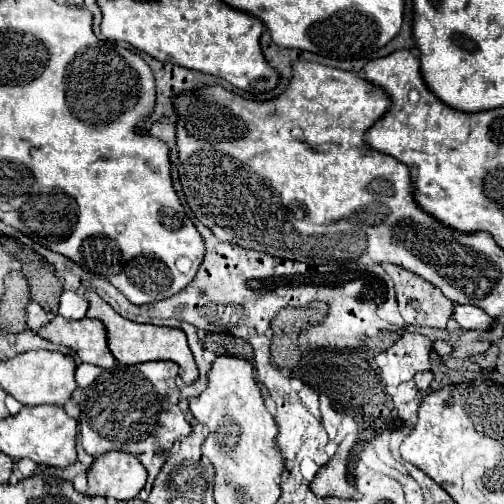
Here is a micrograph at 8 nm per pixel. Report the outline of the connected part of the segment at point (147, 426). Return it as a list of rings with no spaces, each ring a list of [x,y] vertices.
[[[144,362],[136,366],[116,364],[104,370],[94,384],[82,390],[80,434],[84,450],[98,458],[110,450],[128,454],[166,452],[182,436],[190,434],[190,424],[178,408],[180,390],[176,386],[176,362]]]

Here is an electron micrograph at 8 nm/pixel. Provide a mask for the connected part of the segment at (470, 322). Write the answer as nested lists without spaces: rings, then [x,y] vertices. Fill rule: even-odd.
[[[456,306],[454,320],[460,324],[462,330],[480,330],[480,332],[490,328],[494,322],[494,318],[490,318],[484,310],[476,306]]]

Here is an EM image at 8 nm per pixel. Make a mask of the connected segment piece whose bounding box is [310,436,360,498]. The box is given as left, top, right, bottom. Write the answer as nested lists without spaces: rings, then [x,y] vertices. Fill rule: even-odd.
[[[346,436],[334,458],[320,468],[316,478],[312,480],[310,488],[316,496],[336,496],[336,498],[360,498],[360,492],[350,484],[346,476],[348,468],[348,454],[354,444],[354,436]]]

